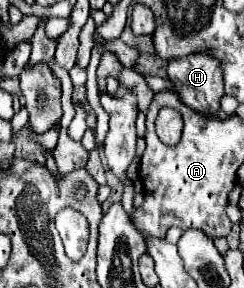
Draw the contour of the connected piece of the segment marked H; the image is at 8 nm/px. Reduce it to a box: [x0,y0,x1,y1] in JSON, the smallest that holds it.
[169,54,223,114]

